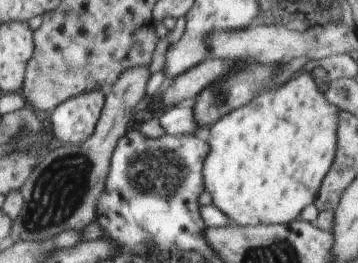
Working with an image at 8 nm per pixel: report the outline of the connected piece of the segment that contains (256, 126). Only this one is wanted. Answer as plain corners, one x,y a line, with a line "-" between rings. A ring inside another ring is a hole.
301,71
291,77
286,84
277,89
264,91
254,95
250,103
232,110
222,116
210,128
210,139
208,141
211,151
204,163
205,191
212,195
214,206
218,206
224,214
231,219
231,225
248,226
256,224
288,224
292,220
299,219
301,211
314,204
318,199
319,189
322,187
323,180
331,171
338,153
338,127
341,110
336,107
336,102
329,96
325,96
314,82
311,72

